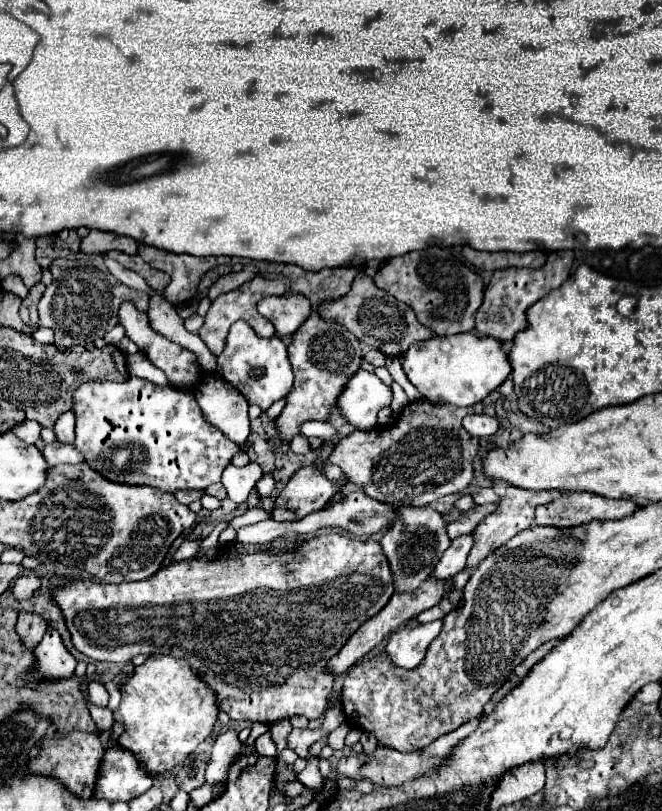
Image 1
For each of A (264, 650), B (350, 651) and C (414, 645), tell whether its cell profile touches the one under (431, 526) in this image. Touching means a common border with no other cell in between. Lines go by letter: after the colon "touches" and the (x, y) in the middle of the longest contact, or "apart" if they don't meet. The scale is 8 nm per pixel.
A: touches (388, 564)
B: touches (413, 589)
C: apart

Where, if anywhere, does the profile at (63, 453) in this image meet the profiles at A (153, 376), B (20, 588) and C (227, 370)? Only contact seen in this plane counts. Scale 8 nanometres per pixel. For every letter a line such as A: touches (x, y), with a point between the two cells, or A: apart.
A: apart
B: apart
C: apart

